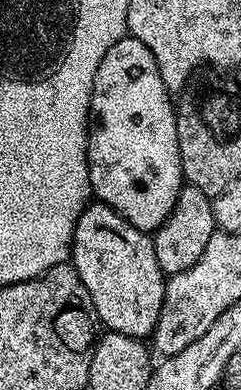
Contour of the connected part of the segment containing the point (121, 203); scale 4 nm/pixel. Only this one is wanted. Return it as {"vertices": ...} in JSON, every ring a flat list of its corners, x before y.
{"vertices":[[126,34,103,54,95,74,91,106,89,107,89,177,92,195,100,203,115,210,131,226,141,232,154,233,167,222,183,187,181,155,177,137,178,113,173,113,171,94,163,86,155,54,139,42,139,38]]}

